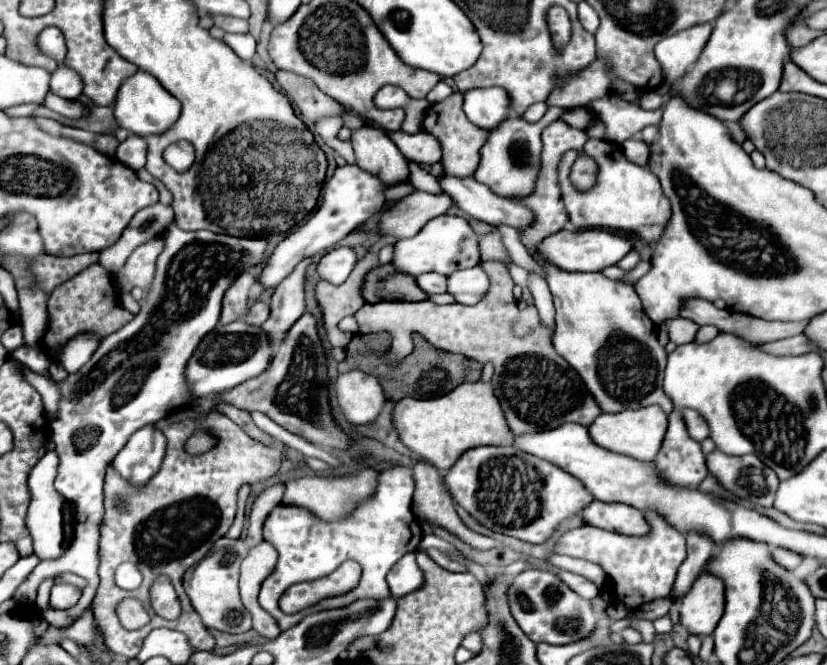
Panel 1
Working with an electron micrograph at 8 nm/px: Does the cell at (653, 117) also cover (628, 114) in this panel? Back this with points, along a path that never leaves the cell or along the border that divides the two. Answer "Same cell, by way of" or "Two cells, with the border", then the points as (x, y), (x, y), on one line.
Same cell, by way of (641, 118)

